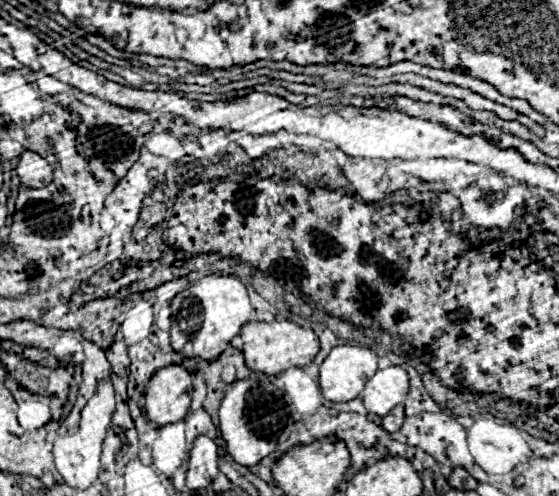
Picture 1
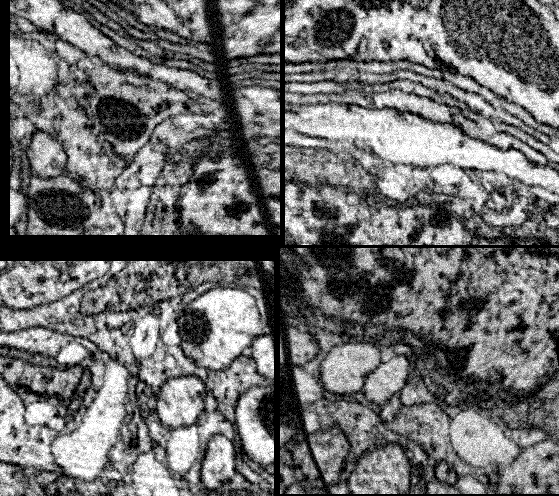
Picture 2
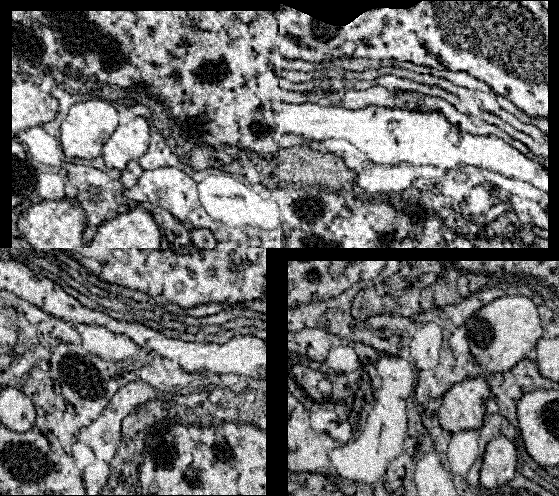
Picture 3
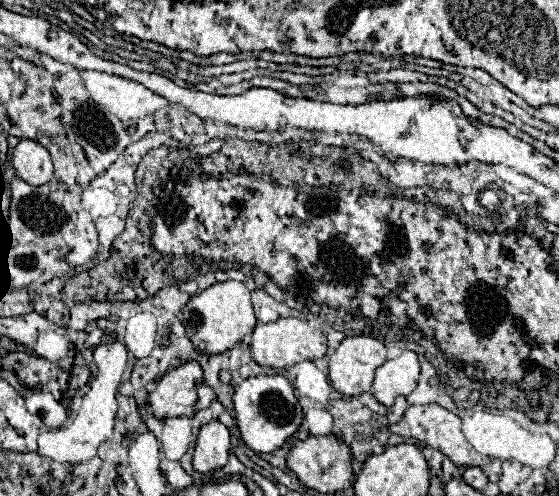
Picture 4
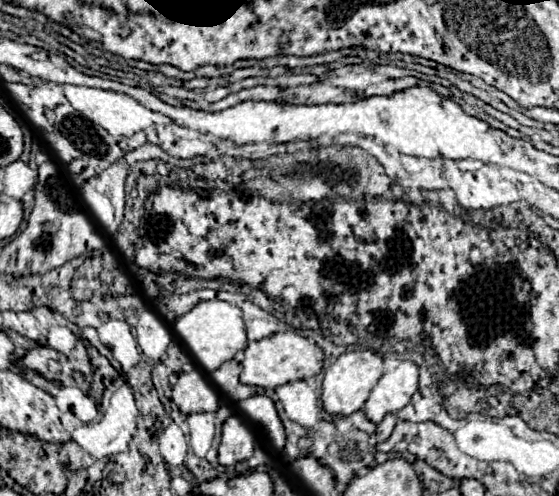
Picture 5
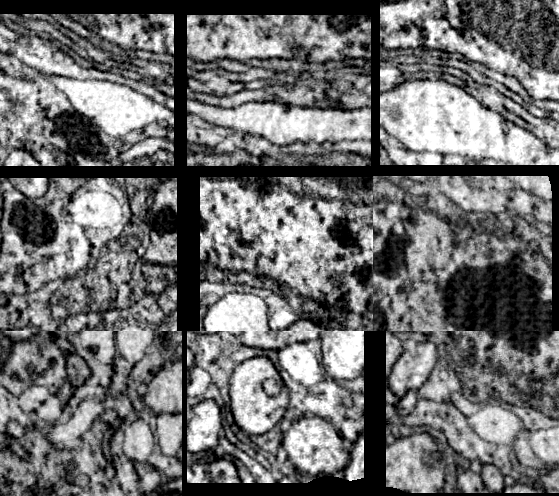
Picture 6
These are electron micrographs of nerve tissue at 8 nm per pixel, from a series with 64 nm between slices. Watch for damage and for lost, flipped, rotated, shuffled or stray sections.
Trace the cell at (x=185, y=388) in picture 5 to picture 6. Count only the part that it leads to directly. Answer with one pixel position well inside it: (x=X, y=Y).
(x=170, y=392)

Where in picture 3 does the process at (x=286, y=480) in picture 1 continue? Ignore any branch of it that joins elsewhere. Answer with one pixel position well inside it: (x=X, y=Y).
(x=54, y=229)

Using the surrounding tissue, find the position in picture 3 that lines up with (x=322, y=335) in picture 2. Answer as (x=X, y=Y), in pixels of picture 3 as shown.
(x=60, y=95)

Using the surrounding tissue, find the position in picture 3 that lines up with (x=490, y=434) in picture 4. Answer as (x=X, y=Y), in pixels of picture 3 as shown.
(x=222, y=197)

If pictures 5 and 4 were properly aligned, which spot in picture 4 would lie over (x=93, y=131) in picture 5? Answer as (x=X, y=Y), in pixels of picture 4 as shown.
(x=102, y=118)

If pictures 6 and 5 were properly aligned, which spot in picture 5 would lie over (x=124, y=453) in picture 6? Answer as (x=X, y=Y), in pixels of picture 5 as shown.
(x=159, y=451)

